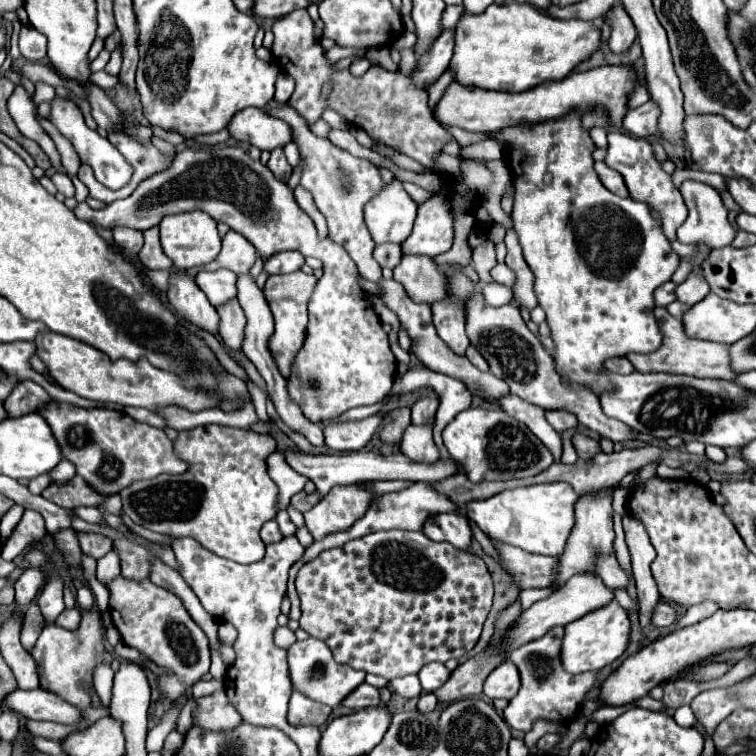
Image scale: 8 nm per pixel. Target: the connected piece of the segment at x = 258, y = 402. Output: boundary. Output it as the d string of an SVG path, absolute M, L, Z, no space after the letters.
M247 383L247 387L249 387L249 393L251 393L251 399L253 399L253 405L255 405L255 409L257 409L259 419L261 419L263 423L267 423L267 421L269 421L269 415L267 415L267 411L265 411L265 393L263 393L255 383Z

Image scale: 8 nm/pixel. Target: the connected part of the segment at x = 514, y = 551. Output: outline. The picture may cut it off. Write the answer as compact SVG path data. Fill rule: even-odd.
M493 541L505 561L507 569L515 575L517 589L529 587L549 587L557 579L559 557L545 557L545 555L529 555L519 547L509 547L505 543Z

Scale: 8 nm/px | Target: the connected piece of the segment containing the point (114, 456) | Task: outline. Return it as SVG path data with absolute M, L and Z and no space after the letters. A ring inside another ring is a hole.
M49 401L37 409L47 421L61 447L63 459L75 463L77 475L99 495L111 497L135 481L153 479L161 473L181 473L187 469L175 451L173 441L167 439L163 429L139 423L129 415L113 409L83 409L69 403Z

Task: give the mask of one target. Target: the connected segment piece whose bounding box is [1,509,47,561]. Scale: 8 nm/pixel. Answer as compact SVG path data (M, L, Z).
M27 509L23 513L23 519L19 521L19 525L13 529L11 537L7 539L7 543L1 547L1 557L5 561L13 561L17 555L21 555L27 547L31 547L35 541L43 539L47 535L45 531L45 523L41 519L41 515L33 509Z

